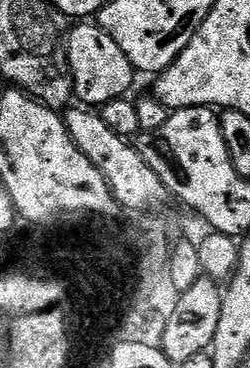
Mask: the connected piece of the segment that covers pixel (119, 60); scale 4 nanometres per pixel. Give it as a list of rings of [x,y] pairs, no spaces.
[[[83,20],[72,25],[65,38],[67,63],[71,69],[71,79],[75,85],[75,98],[91,108],[101,108],[114,98],[122,98],[128,93],[131,81],[137,78],[137,71],[130,60],[117,48],[117,40],[109,36],[91,20]]]

